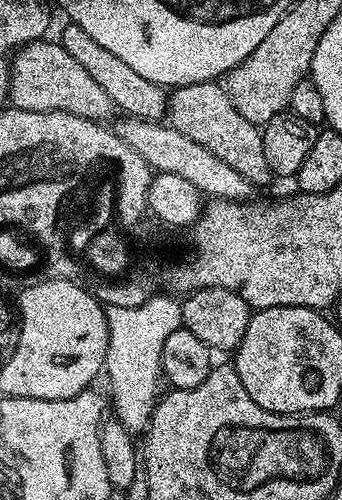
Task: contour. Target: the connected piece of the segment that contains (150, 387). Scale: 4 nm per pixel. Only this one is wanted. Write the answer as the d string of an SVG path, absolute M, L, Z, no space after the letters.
M152 294L138 307L105 307L109 322L109 344L103 375L109 378L112 414L114 411L117 414L114 415L116 422L122 423L131 433L141 433L148 428L153 411L157 408L159 392L162 390L160 387L163 387L163 341L167 341L175 329L183 326L181 303L165 295Z

